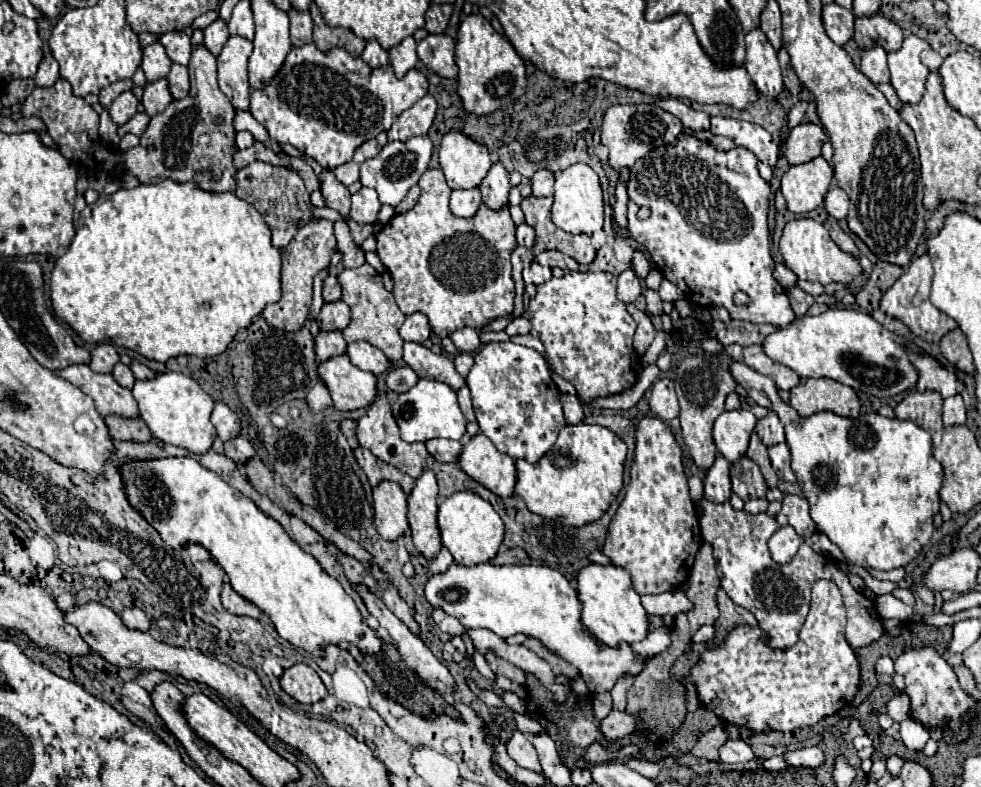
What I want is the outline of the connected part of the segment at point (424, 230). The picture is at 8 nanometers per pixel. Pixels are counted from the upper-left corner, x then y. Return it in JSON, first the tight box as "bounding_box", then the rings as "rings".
{"bounding_box":[377,170,517,338],"rings":[[[427,170],[421,180],[421,196],[417,204],[405,212],[393,216],[377,238],[377,254],[381,262],[387,266],[395,288],[395,302],[403,314],[423,312],[429,318],[431,330],[445,338],[459,328],[481,328],[485,322],[509,316],[513,312],[515,300],[515,282],[511,276],[511,252],[517,246],[515,240],[515,224],[509,216],[507,208],[501,212],[493,212],[485,204],[471,218],[457,218],[449,212],[449,196],[451,188],[445,184],[445,176],[441,170]]]}

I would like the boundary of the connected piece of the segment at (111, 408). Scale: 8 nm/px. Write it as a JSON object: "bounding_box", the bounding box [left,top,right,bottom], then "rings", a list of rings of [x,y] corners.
{"bounding_box":[55,364,139,418],"rings":[[[83,364],[69,366],[55,374],[69,380],[89,398],[93,398],[95,408],[103,418],[109,414],[115,414],[121,418],[139,418],[139,408],[131,390],[119,386],[111,374],[97,374]]]}

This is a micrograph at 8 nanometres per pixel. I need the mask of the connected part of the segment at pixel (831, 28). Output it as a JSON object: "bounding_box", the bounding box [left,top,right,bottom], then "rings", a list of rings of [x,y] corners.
{"bounding_box":[823,2,855,46],"rings":[[[835,2],[823,6],[823,24],[825,24],[827,36],[835,44],[845,46],[853,38],[853,22],[855,22],[855,16],[851,10],[845,10]]]}

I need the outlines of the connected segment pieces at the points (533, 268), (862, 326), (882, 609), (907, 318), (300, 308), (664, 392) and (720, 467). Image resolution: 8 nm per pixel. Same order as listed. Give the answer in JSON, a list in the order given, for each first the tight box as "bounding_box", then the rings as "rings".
[{"bounding_box":[522,262,552,286],"rings":[[[533,262],[531,266],[527,266],[527,268],[522,271],[522,277],[525,284],[538,286],[552,278],[552,271],[549,267],[544,267],[537,262]]]},{"bounding_box":[763,308,919,398],"rings":[[[829,308],[819,316],[807,314],[797,318],[783,330],[779,328],[775,334],[769,334],[763,350],[771,360],[797,372],[801,380],[825,376],[877,398],[891,398],[913,390],[919,380],[901,338],[859,310]]]},{"bounding_box":[875,594,915,622],"rings":[[[893,594],[877,596],[875,608],[877,608],[877,612],[879,612],[879,616],[881,616],[883,620],[887,620],[887,618],[897,618],[897,620],[905,622],[905,620],[909,620],[909,618],[915,614],[915,608],[909,608],[907,604],[903,604],[901,600],[897,600]]]},{"bounding_box":[881,254,957,342],"rings":[[[927,254],[911,260],[911,264],[907,266],[907,270],[897,278],[897,282],[883,294],[881,298],[881,310],[891,316],[901,320],[915,336],[919,336],[925,342],[939,342],[947,332],[951,332],[953,328],[957,328],[957,322],[953,318],[949,318],[947,314],[943,314],[941,310],[937,310],[931,302],[929,302],[929,290],[931,290],[931,278],[933,278],[933,266],[931,266],[931,258]]]},{"bounding_box":[263,218,335,332],"rings":[[[313,218],[307,222],[297,236],[291,240],[287,250],[283,252],[283,268],[281,268],[281,300],[275,304],[267,304],[263,310],[263,318],[281,330],[295,332],[301,328],[307,320],[311,298],[313,298],[313,278],[319,270],[327,268],[331,264],[331,256],[335,254],[335,236],[333,236],[333,222],[323,218]]]},{"bounding_box":[649,378,679,422],"rings":[[[669,378],[657,380],[653,384],[649,406],[651,406],[653,414],[657,418],[661,418],[663,422],[669,422],[669,420],[673,420],[673,418],[679,416],[677,396],[675,396],[675,390],[673,390],[673,382]]]},{"bounding_box":[705,456,731,504],"rings":[[[723,456],[715,458],[715,464],[707,470],[705,476],[705,498],[721,504],[731,498],[731,480],[729,480],[729,462]]]}]

